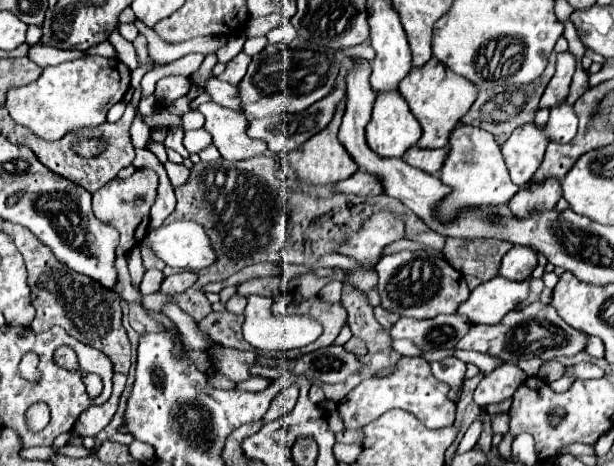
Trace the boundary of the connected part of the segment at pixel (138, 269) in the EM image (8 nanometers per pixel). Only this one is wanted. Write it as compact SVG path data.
M132 248L130 254L128 254L128 270L130 270L130 276L132 276L132 284L134 286L140 286L140 280L146 272L144 264L142 264L142 258L140 258L140 248Z

